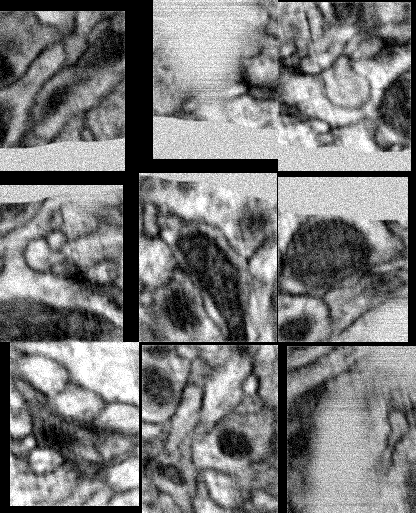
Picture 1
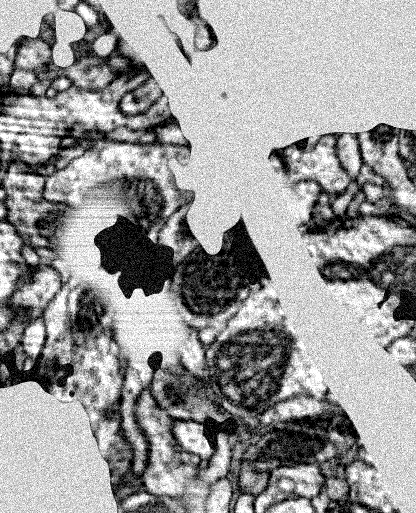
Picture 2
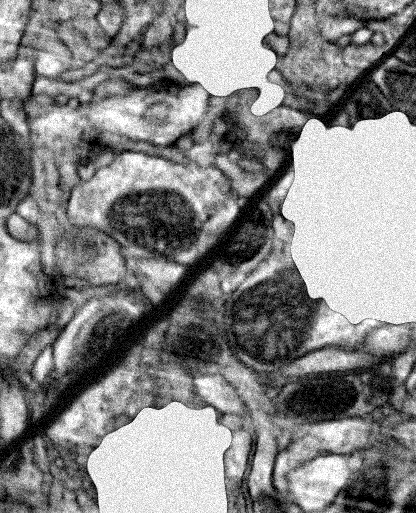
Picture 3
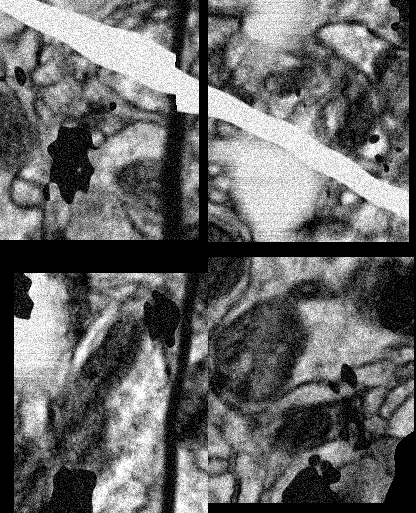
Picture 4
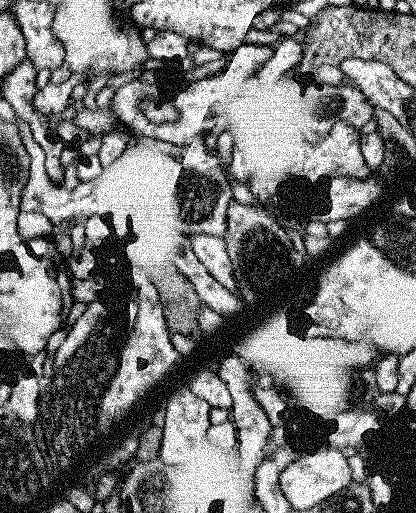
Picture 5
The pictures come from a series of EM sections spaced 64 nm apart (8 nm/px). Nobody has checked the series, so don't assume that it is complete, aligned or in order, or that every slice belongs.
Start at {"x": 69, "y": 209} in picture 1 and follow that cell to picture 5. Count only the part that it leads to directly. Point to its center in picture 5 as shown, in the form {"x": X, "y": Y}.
{"x": 374, "y": 147}

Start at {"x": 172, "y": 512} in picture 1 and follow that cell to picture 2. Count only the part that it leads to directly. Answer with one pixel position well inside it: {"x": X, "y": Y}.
{"x": 254, "y": 481}

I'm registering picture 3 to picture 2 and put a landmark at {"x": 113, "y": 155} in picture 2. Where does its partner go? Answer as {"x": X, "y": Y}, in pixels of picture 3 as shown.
{"x": 138, "y": 168}

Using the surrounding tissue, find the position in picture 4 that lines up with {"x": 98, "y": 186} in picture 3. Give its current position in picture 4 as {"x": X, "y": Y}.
{"x": 109, "y": 152}

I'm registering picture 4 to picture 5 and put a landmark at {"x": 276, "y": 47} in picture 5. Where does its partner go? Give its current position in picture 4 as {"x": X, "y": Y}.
{"x": 242, "y": 21}

